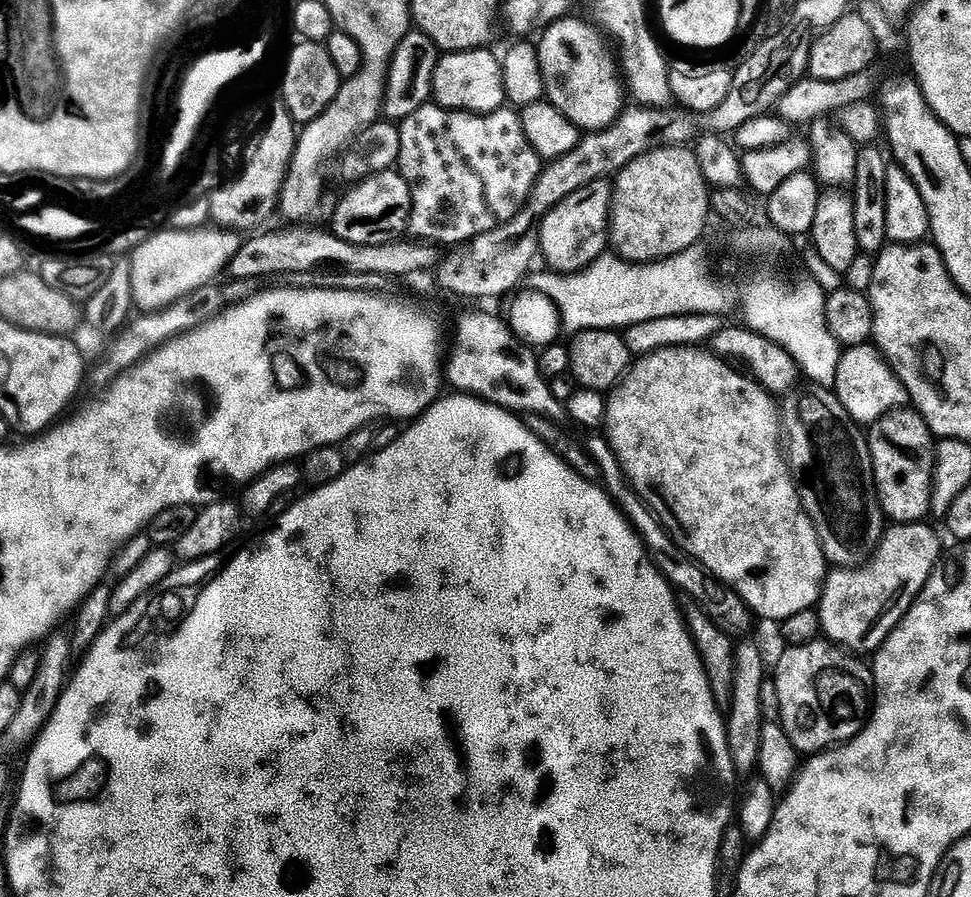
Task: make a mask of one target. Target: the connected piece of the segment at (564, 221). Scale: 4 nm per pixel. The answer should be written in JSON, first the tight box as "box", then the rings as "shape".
{"box":[540,179,614,272],"shape":[[[607,179],[594,180],[582,186],[580,190],[574,190],[570,198],[562,198],[550,214],[540,224],[540,256],[548,259],[547,267],[554,272],[580,272],[586,266],[590,266],[599,256],[605,255],[610,244],[609,228],[612,218],[612,194],[614,188]]]}

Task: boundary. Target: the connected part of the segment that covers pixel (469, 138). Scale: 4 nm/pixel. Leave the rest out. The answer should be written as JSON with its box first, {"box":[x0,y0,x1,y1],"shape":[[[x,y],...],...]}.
{"box":[398,104,542,245],"shape":[[[423,104],[414,114],[399,121],[400,159],[398,171],[410,186],[412,213],[408,232],[417,241],[433,245],[465,245],[490,230],[508,224],[524,207],[542,171],[540,156],[522,130],[520,113],[511,106],[497,112],[456,112],[441,104]]]}

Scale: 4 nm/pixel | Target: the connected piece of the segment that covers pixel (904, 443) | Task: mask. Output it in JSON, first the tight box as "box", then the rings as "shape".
{"box":[867,407,936,524],"shape":[[[915,407],[888,412],[867,433],[876,489],[885,517],[897,524],[918,524],[932,512],[932,480],[936,477],[936,445],[928,423]]]}

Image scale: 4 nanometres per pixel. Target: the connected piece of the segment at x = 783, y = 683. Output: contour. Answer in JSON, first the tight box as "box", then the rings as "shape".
{"box":[774,638,876,754],"shape":[[[821,638],[810,642],[806,646],[797,648],[788,646],[783,649],[780,661],[776,664],[774,681],[777,686],[781,714],[779,723],[783,725],[790,742],[800,754],[815,754],[854,739],[868,724],[870,709],[874,704],[874,689],[876,678],[867,663],[863,664],[859,655],[853,654],[839,644],[833,644]]]}

